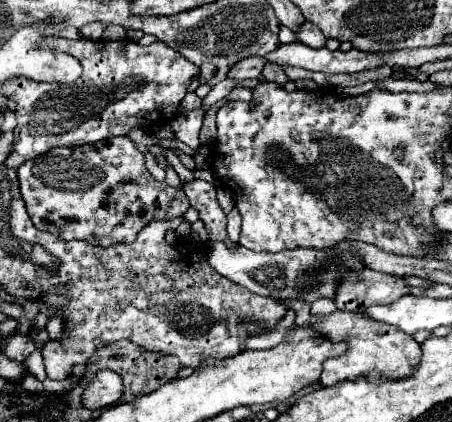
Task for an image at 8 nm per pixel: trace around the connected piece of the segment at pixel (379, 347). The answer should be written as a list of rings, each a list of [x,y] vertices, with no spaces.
[[[336,310],[332,314],[310,316],[310,322],[306,322],[302,328],[318,332],[330,342],[348,344],[348,350],[344,354],[328,358],[324,362],[324,372],[320,378],[322,386],[332,386],[346,378],[358,378],[360,374],[372,374],[372,378],[404,378],[404,374],[410,374],[420,362],[420,344],[416,344],[410,334],[396,330],[394,326],[376,322],[360,312]]]

